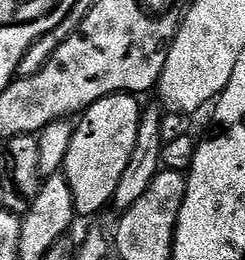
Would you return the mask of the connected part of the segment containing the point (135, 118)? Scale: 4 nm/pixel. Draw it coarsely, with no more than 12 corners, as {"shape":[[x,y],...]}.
{"shape":[[116,92],[80,113],[63,169],[78,217],[112,205],[143,104]]}

